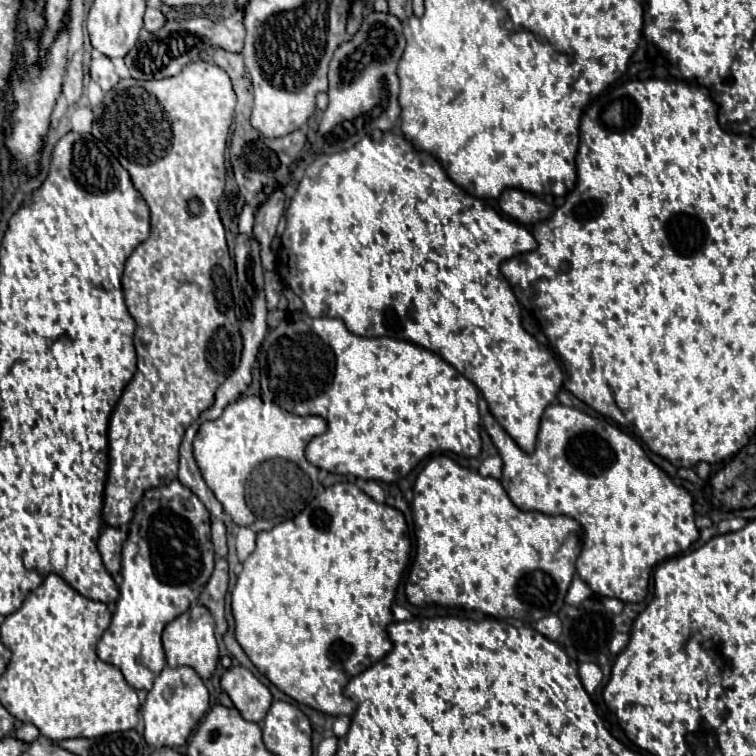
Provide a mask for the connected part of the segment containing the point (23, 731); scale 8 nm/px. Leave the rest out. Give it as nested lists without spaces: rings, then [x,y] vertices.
[[[30,723],[22,725],[20,729],[16,729],[16,737],[18,737],[18,739],[22,739],[22,741],[26,741],[26,743],[36,741],[36,739],[38,739],[38,735],[40,735],[40,731],[38,731],[34,725],[30,725]]]

